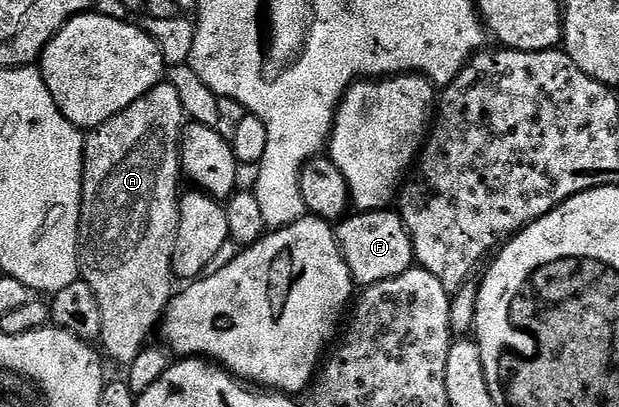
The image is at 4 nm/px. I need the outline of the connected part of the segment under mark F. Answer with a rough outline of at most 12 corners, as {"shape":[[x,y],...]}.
{"shape":[[399,211],[352,214],[334,231],[357,285],[414,267]]}

